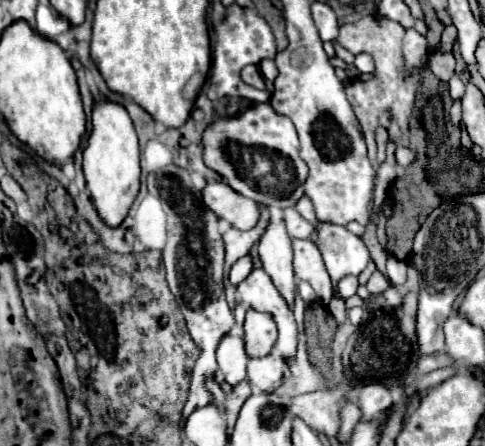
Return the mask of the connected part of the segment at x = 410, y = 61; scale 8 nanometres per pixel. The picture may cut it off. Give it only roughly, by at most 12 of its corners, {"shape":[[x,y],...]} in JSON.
{"shape":[[414,28],[404,36],[406,66],[428,64],[428,42]]}

